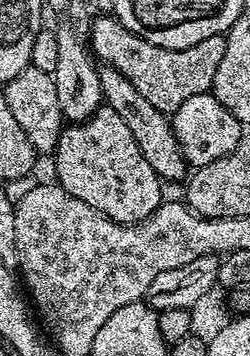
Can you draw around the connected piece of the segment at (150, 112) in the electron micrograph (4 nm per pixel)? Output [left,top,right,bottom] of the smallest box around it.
[98,66,188,181]

